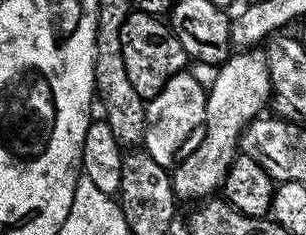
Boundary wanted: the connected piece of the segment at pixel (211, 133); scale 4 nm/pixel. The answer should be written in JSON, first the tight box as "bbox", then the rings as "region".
{"bbox":[171,49,271,200],"region":[[[260,49],[234,53],[216,67],[214,74],[217,75],[214,76],[213,83],[208,83],[207,86],[206,118],[203,123],[205,141],[199,150],[182,157],[171,170],[173,193],[181,200],[208,199],[220,187],[229,171],[229,164],[235,157],[243,131],[264,111],[261,109],[264,108],[265,101],[271,98],[269,61]]]}

